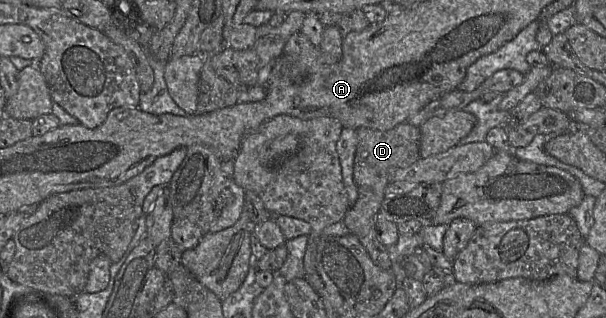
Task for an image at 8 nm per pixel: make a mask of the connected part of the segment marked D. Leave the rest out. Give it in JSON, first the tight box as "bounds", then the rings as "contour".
{"bounds":[342,122,421,270],"contour":[[[408,122],[401,123],[387,131],[360,127],[355,132],[358,143],[354,158],[353,178],[357,186],[358,197],[347,210],[342,222],[351,233],[358,237],[377,266],[383,270],[391,270],[390,255],[386,246],[379,240],[375,219],[385,199],[385,188],[389,183],[389,177],[396,170],[407,168],[420,159],[421,132],[419,127]]]}

